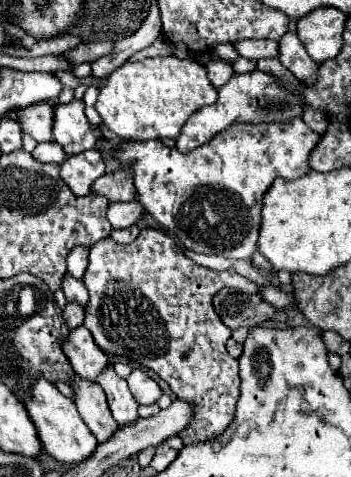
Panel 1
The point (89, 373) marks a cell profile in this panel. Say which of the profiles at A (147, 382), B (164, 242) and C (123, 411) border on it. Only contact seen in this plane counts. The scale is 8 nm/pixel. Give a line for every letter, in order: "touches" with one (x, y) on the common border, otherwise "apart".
A: apart
B: touches (94, 340)
C: touches (102, 372)

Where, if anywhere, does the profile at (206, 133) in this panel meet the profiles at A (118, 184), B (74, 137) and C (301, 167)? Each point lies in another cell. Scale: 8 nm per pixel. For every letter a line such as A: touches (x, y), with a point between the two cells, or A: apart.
A: apart
B: apart
C: touches (232, 124)

